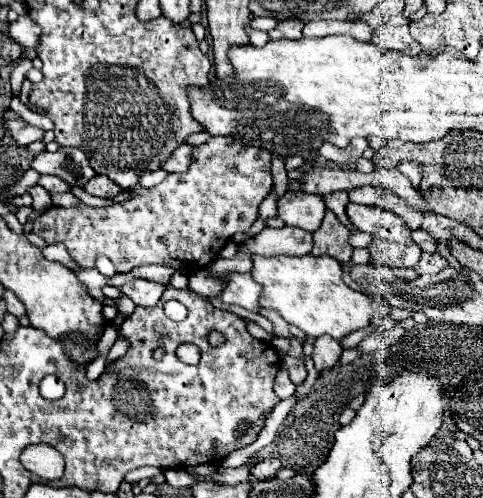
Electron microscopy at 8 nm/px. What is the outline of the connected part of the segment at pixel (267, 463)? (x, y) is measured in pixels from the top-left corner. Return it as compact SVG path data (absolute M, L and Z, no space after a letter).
M262 460L262 462L258 462L256 466L252 466L250 474L252 474L254 478L258 478L258 480L266 480L266 478L274 478L278 468L282 468L280 460Z

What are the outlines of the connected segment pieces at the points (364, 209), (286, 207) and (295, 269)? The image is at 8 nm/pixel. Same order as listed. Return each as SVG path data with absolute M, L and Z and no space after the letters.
M350 202L346 206L346 214L358 230L374 236L374 240L370 244L370 252L378 264L384 264L390 268L412 268L420 260L420 252L422 252L420 246L410 238L408 226L396 214L382 210L378 206L364 206L364 204L354 204L354 202Z
M286 192L278 200L278 216L288 226L298 226L308 232L316 232L324 220L322 196L308 192Z
M252 254L252 278L262 284L260 306L276 310L288 324L298 326L304 334L318 338L322 334L334 340L348 332L366 328L374 318L372 300L342 282L342 268L330 256L258 256Z

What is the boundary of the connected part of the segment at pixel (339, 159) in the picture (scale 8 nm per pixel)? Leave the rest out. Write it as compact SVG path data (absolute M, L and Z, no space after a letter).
M354 138L348 144L348 148L336 148L332 144L322 144L318 154L324 156L324 160L328 160L328 162L334 162L338 166L350 168L350 166L356 166L356 162L362 158L366 148L368 148L368 140L366 138Z

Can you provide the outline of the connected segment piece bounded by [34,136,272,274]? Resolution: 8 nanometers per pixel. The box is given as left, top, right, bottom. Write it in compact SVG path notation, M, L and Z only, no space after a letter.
M212 136L206 144L194 148L194 162L188 172L170 174L162 184L152 190L142 190L138 186L134 188L136 194L130 200L108 208L52 206L34 220L34 232L40 234L48 244L62 242L68 248L70 256L76 260L76 264L82 268L94 268L96 256L106 254L116 266L116 272L120 274L144 264L164 264L178 272L184 272L188 268L186 274L194 274L198 272L198 268L202 270L212 264L218 252L228 244L234 234L246 232L256 222L258 206L268 196L272 186L270 160L272 156L266 150L244 146L230 136Z

